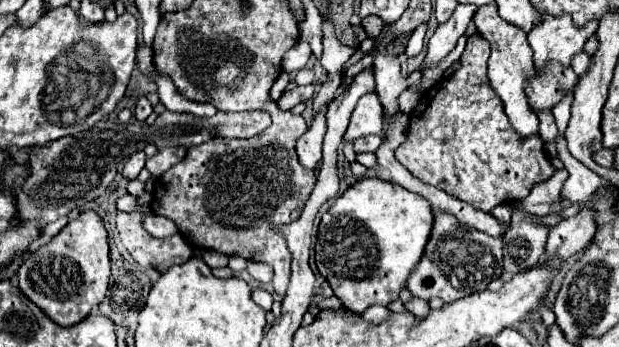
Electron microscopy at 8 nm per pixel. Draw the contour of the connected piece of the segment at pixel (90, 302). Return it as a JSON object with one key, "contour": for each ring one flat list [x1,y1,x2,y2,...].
{"contour":[[83,211,79,219,69,221,59,235,19,267,19,289,49,319,61,327,69,327,85,319,85,315,103,301,109,287,109,245,103,219,95,211]]}

